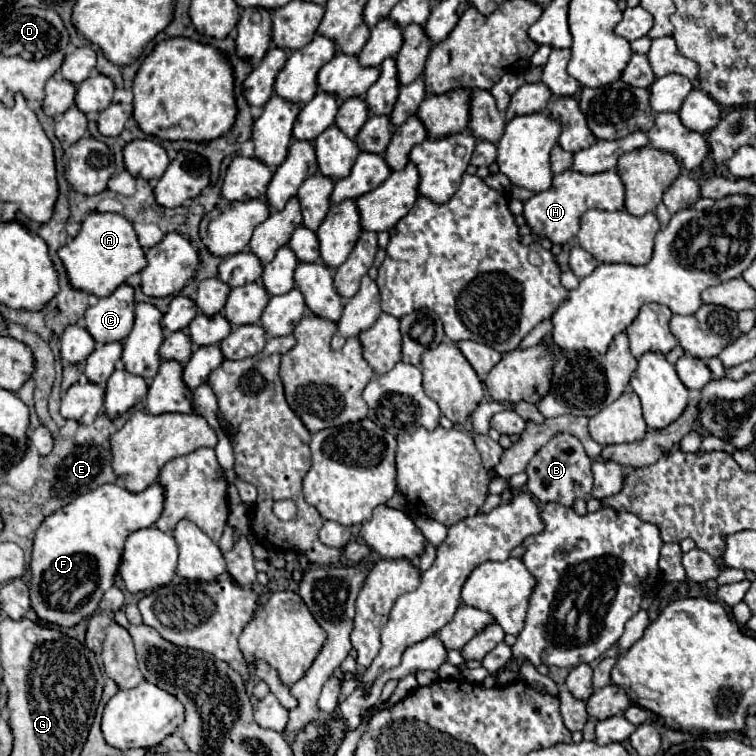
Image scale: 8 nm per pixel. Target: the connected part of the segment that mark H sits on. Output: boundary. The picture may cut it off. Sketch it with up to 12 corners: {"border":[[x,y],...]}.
{"border":[[616,171],[554,175],[524,203],[534,237],[570,243],[588,209],[624,207]]}

